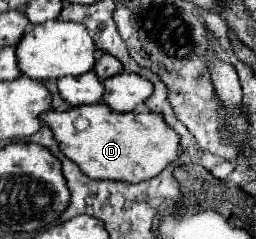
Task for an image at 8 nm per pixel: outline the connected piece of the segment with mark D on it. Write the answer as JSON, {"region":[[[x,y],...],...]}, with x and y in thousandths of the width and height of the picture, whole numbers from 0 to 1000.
{"region":[[[387,427],[301,444],[270,469],[191,460],[160,502],[215,552],[238,636],[293,669],[324,728],[371,753],[480,753],[535,770],[605,745],[707,653],[699,561],[605,469],[449,469]]]}

